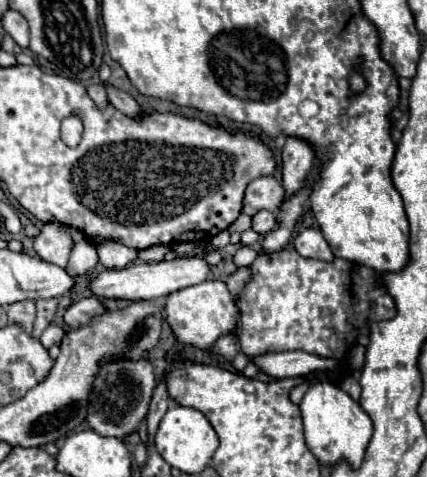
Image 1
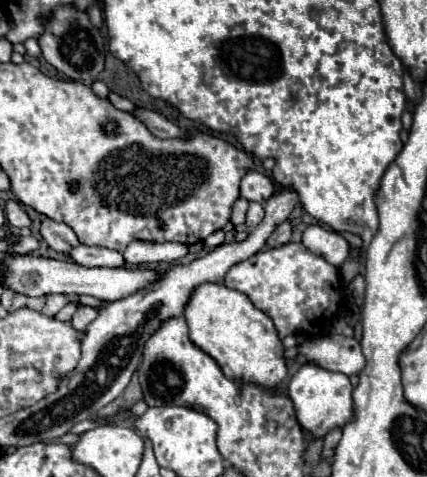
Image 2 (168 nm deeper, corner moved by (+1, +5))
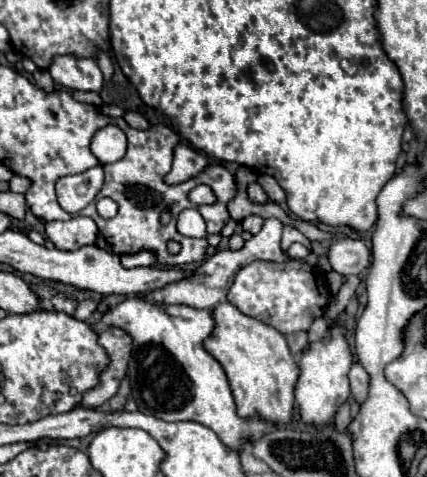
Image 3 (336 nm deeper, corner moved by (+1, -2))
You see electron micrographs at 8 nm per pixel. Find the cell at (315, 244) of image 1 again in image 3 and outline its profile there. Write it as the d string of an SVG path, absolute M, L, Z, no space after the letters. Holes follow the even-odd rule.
M340 238L330 246L328 260L338 274L358 276L372 264L372 250L362 240Z

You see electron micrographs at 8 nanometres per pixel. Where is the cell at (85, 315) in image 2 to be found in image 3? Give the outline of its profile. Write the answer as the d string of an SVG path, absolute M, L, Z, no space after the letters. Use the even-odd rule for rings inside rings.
M134 296L110 308L100 324L92 324L96 330L106 330L108 326L118 326L132 336L134 350L128 372L132 398L142 414L168 422L194 420L214 430L232 450L242 450L250 438L258 438L266 432L268 424L258 416L244 420L236 414L228 378L220 362L204 348L204 340L216 326L212 310L198 310L184 304L154 304L144 296Z

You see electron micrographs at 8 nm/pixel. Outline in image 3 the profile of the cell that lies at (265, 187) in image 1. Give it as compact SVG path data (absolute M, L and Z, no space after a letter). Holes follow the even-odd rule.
M248 184L248 198L252 200L252 202L256 202L256 204L264 204L266 200L268 200L268 196L264 194L264 190L262 190L262 186L260 184Z

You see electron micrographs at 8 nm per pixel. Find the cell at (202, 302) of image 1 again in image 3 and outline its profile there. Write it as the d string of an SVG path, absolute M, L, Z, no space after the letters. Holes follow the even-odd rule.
M230 302L218 304L212 310L216 328L204 342L204 348L222 364L236 402L236 412L242 418L258 416L272 424L290 424L294 412L294 386L300 368L288 350L286 338L272 326L242 314Z

